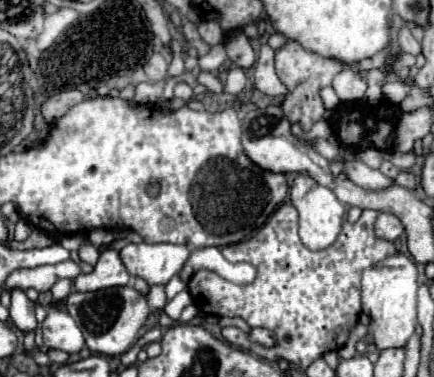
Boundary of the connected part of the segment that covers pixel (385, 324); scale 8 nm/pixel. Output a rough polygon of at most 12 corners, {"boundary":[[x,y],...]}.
{"boundary":[[394,253],[362,275],[378,349],[418,327],[418,269]]}

